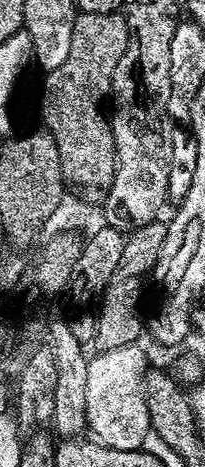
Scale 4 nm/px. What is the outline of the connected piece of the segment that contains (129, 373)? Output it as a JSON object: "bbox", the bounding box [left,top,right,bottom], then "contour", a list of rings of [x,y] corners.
{"bbox":[87,343,151,451],"contour":[[[140,343],[115,350],[98,351],[87,366],[88,431],[98,441],[115,450],[135,451],[151,435],[149,411],[145,401],[143,375],[147,370],[145,352]]]}

